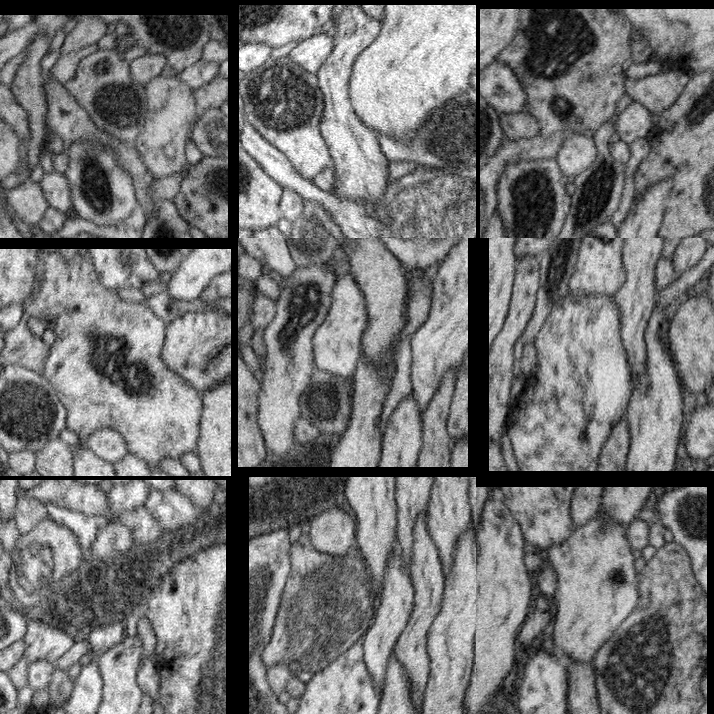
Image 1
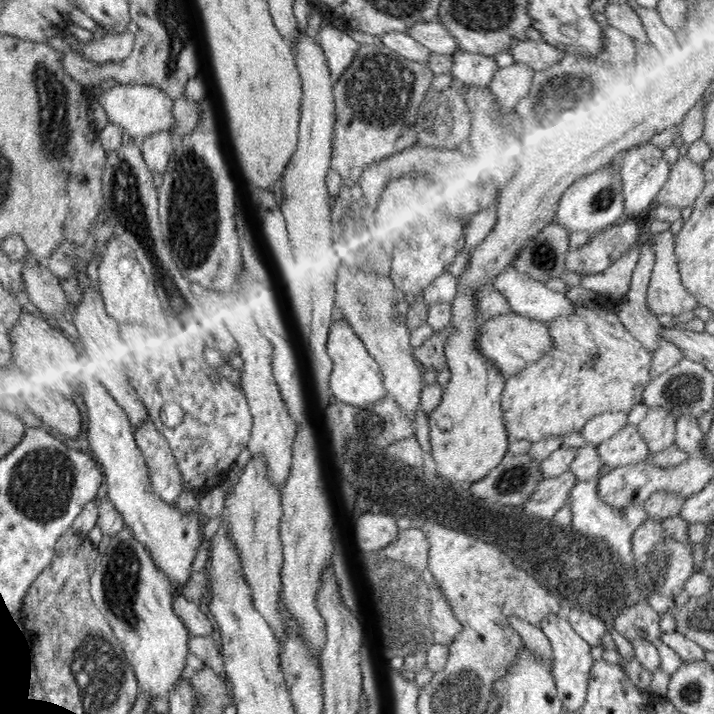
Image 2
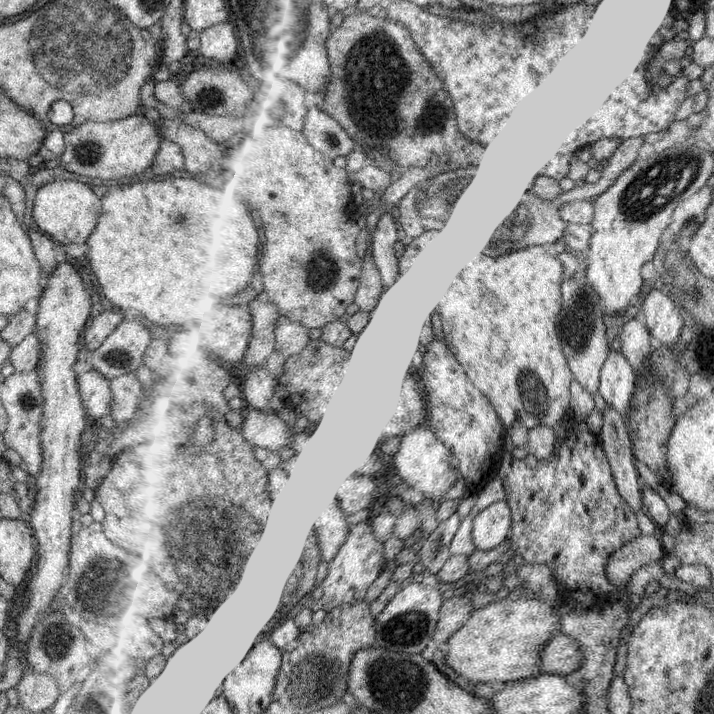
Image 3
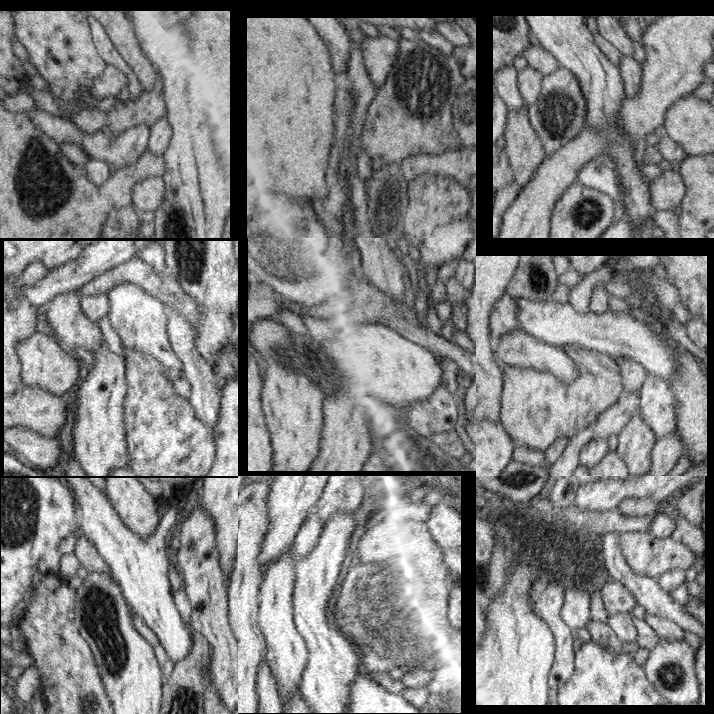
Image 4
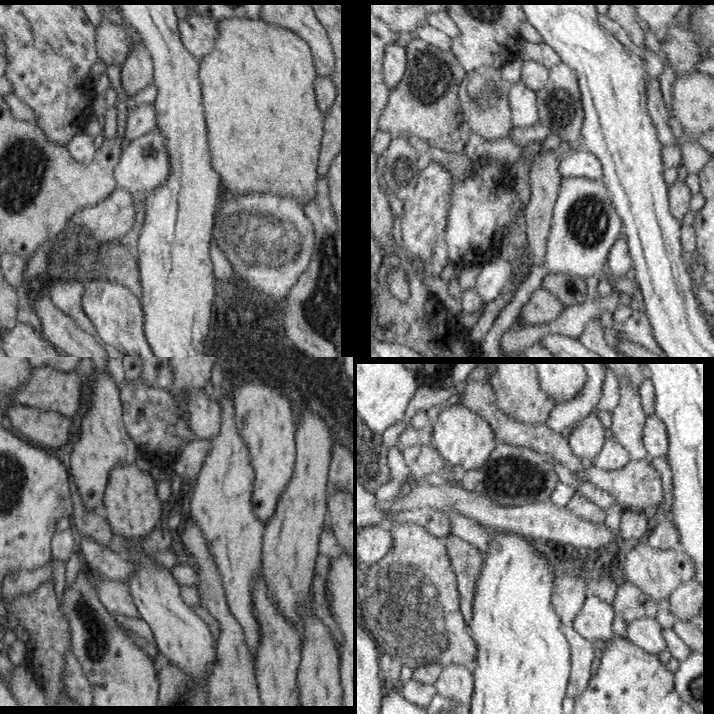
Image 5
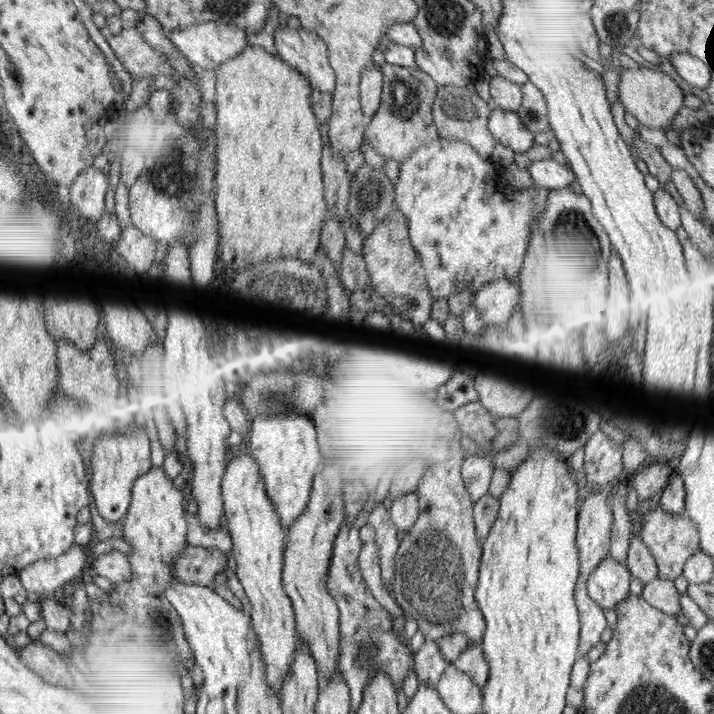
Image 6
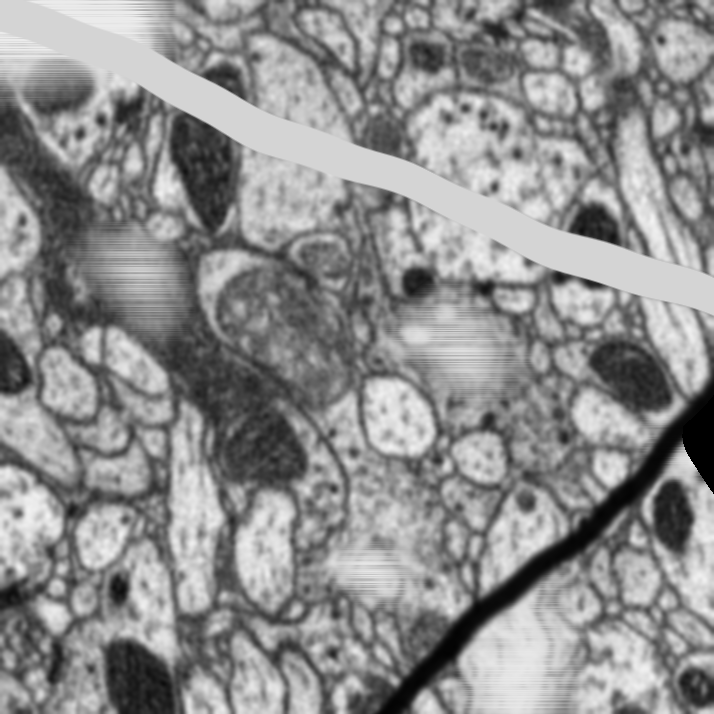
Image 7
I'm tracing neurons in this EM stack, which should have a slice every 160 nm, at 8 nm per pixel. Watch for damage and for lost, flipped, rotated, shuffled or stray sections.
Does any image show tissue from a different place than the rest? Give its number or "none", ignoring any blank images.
3

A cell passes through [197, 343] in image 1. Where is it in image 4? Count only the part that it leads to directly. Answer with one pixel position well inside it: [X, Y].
[518, 349]

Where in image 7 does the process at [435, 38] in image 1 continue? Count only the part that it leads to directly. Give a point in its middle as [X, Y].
[289, 185]

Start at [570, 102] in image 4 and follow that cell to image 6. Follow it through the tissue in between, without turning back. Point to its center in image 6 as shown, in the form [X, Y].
[532, 115]

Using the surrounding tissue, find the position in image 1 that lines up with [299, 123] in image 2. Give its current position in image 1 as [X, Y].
[357, 123]

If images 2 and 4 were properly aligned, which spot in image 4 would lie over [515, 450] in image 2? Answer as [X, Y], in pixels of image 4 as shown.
[519, 463]

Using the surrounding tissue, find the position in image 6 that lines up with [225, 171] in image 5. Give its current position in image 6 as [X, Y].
[222, 215]

